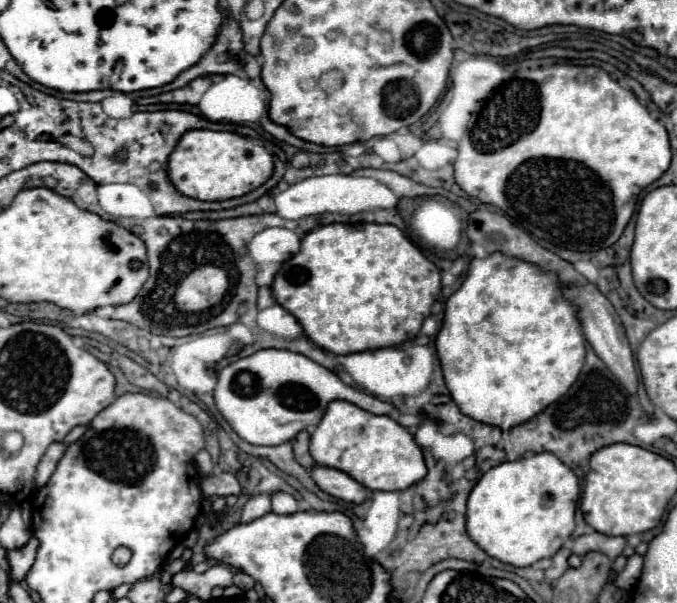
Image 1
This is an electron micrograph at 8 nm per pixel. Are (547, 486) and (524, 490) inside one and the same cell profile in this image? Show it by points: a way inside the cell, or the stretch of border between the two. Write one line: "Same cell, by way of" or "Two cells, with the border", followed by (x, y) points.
Same cell, by way of (534, 480)

